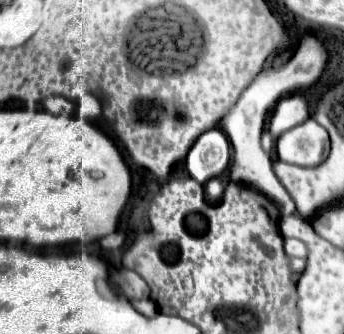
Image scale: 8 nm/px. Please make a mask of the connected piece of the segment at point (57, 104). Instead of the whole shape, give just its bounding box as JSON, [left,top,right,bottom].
[43,96,75,116]

